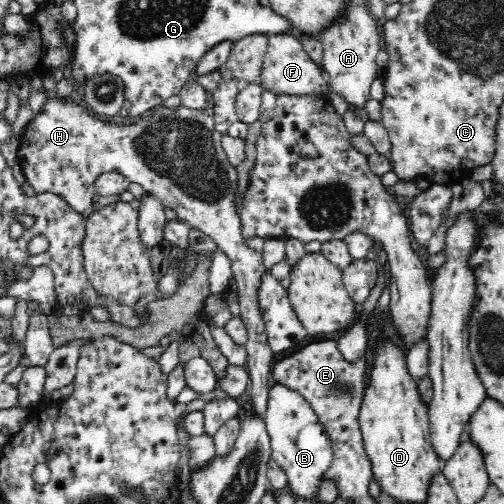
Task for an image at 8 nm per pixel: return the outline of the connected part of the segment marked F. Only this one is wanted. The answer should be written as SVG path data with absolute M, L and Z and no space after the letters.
M287 34L267 35L267 51L263 62L262 74L259 77L263 90L268 89L277 95L326 93L328 81L319 72L319 68L309 59L300 40Z

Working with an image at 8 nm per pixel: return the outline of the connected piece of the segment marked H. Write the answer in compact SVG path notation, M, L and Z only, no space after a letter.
M55 97L47 98L44 104L44 108L42 108L42 112L40 112L40 114L36 114L34 118L28 122L28 126L26 126L26 132L24 133L25 134L22 136L22 138L20 138L21 146L17 152L17 161L21 165L25 180L36 192L39 193L50 191L54 194L61 194L62 197L66 199L66 202L69 202L70 205L74 207L74 209L84 212L93 203L92 196L95 193L95 186L93 182L95 181L95 178L102 173L117 171L124 175L130 183L138 183L145 191L150 191L152 194L154 194L154 196L158 197L166 208L172 208L172 210L175 210L180 220L185 220L192 228L201 230L204 234L207 234L215 242L217 248L220 248L220 250L222 250L222 252L224 252L224 254L230 258L230 262L232 262L232 274L238 283L239 303L241 310L240 316L242 317L242 320L244 321L244 324L247 327L249 333L249 338L245 345L249 356L247 359L247 364L244 367L248 370L250 379L252 380L252 384L250 384L250 399L252 410L254 414L260 414L264 417L267 410L269 394L268 377L271 375L272 360L274 360L275 353L271 350L271 347L268 343L267 329L264 324L264 317L262 317L262 307L260 307L260 295L258 295L258 292L260 292L262 276L264 276L268 270L266 265L264 265L263 253L252 248L248 248L245 245L245 238L242 236L241 218L238 214L236 214L235 206L233 203L233 192L237 187L237 170L228 162L228 159L223 153L223 148L221 145L222 135L220 135L220 132L216 131L215 124L213 123L213 115L206 113L206 109L192 110L180 105L178 108L172 108L172 110L170 110L169 108L164 108L161 105L155 107L152 110L152 113L148 116L136 119L130 124L127 123L116 125L111 124L110 122L104 122L99 118L96 118L93 113L90 113L90 111L88 111L86 108L83 108L74 101Z

